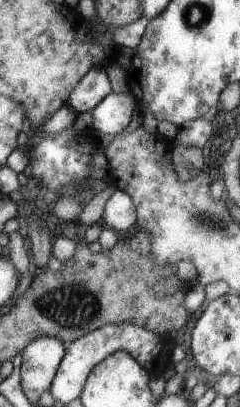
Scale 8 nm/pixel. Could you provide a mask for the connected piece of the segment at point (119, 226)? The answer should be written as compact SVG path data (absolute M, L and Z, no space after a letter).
M116 190L107 200L103 221L115 231L127 231L137 222L137 215L131 197L123 191Z

